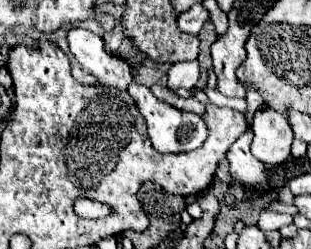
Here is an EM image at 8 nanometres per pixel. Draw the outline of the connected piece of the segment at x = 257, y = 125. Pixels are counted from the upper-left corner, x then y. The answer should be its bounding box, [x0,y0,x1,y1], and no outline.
[250,107,294,165]

